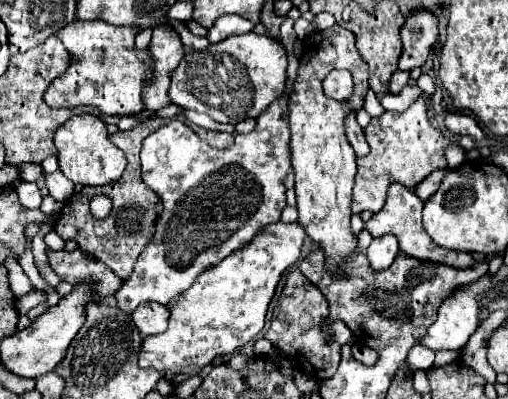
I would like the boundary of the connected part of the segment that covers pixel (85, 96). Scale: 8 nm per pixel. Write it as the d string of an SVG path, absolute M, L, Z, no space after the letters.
M74 21L58 31L58 39L72 55L72 65L46 91L44 101L50 107L92 105L106 115L138 115L142 113L142 89L152 79L152 59L148 51L138 51L134 39L138 27L114 27L102 21Z

